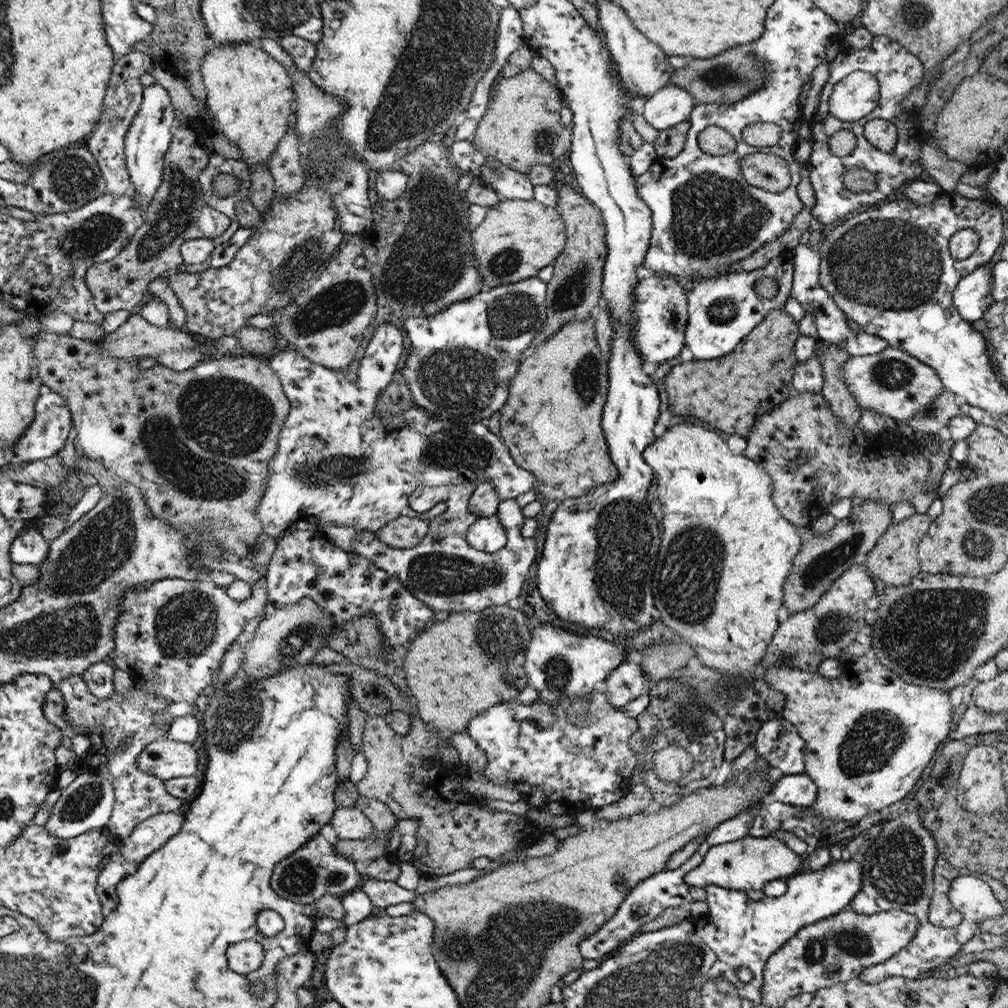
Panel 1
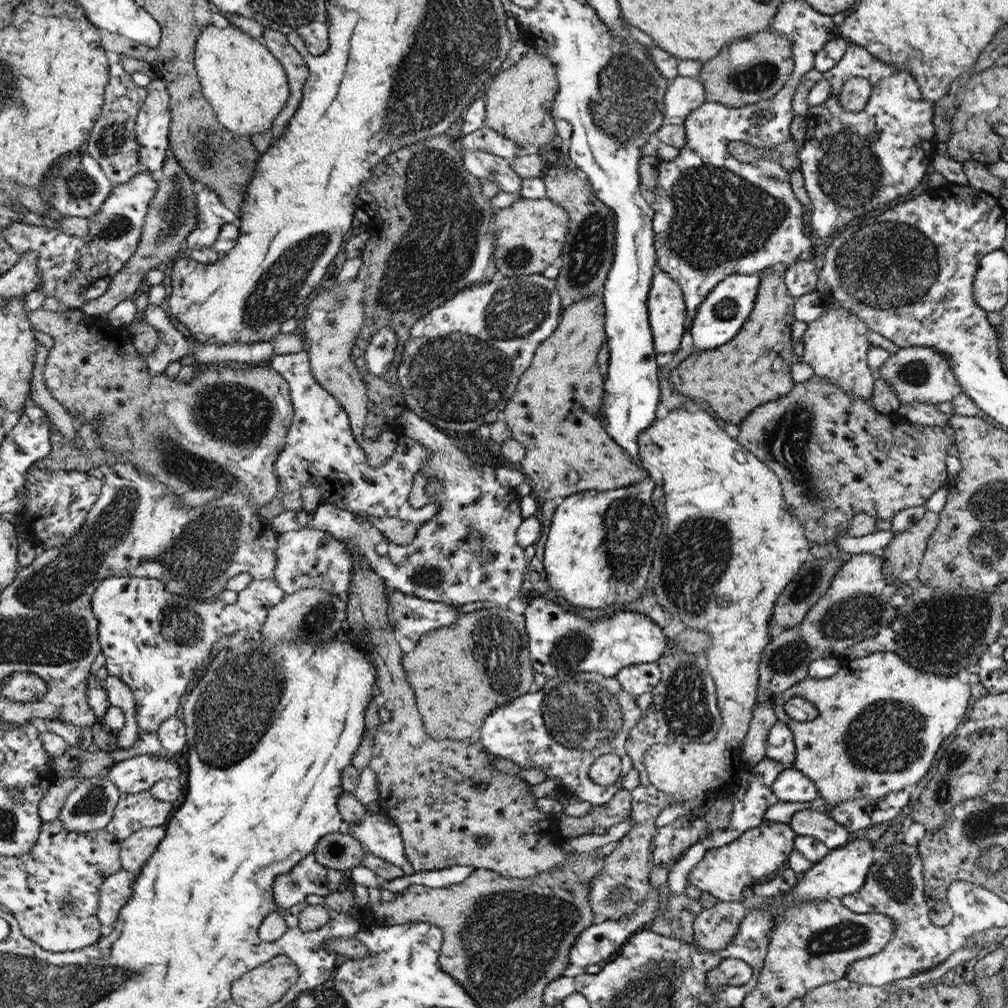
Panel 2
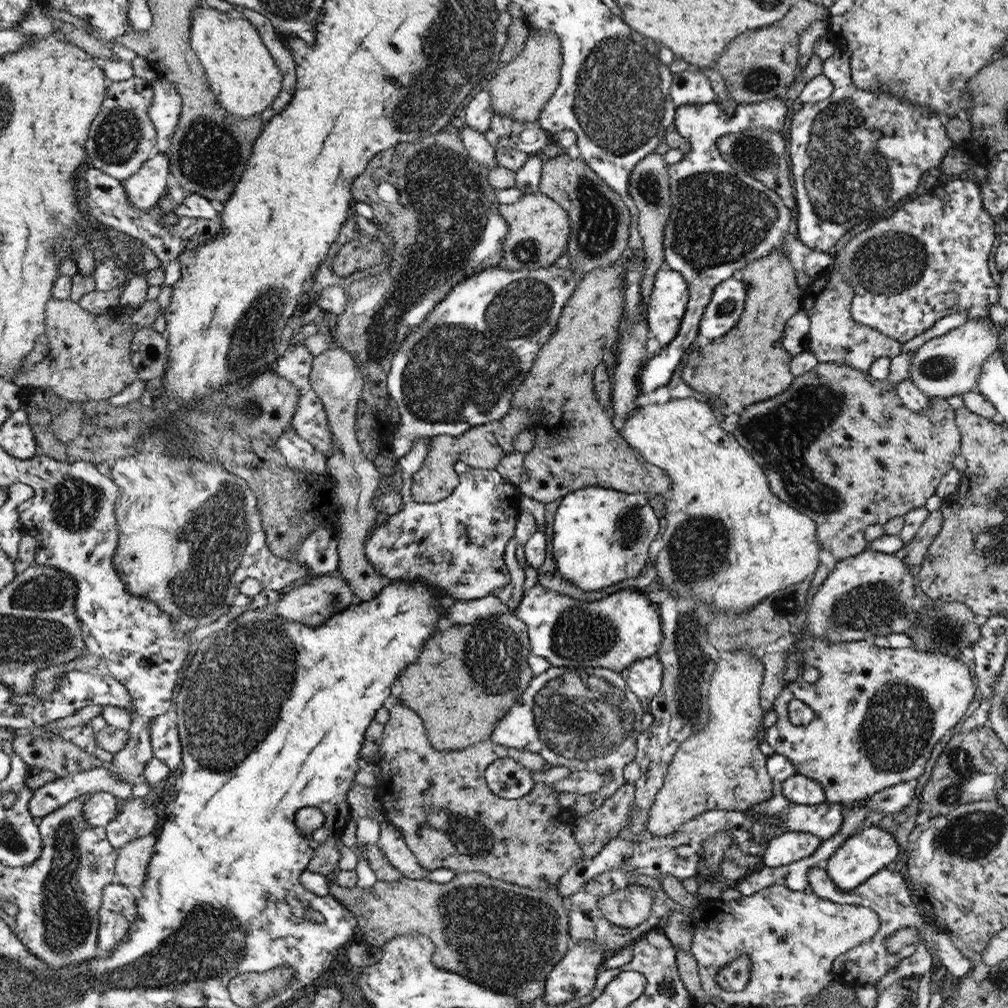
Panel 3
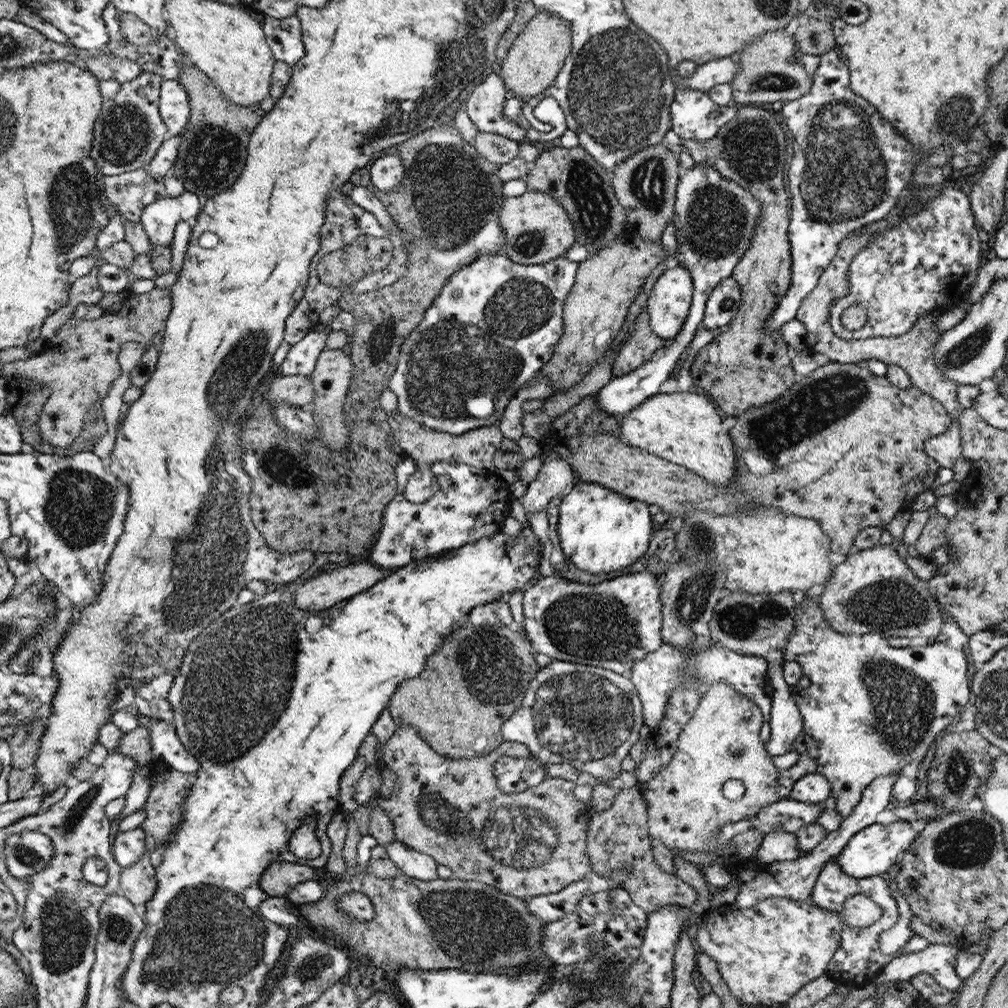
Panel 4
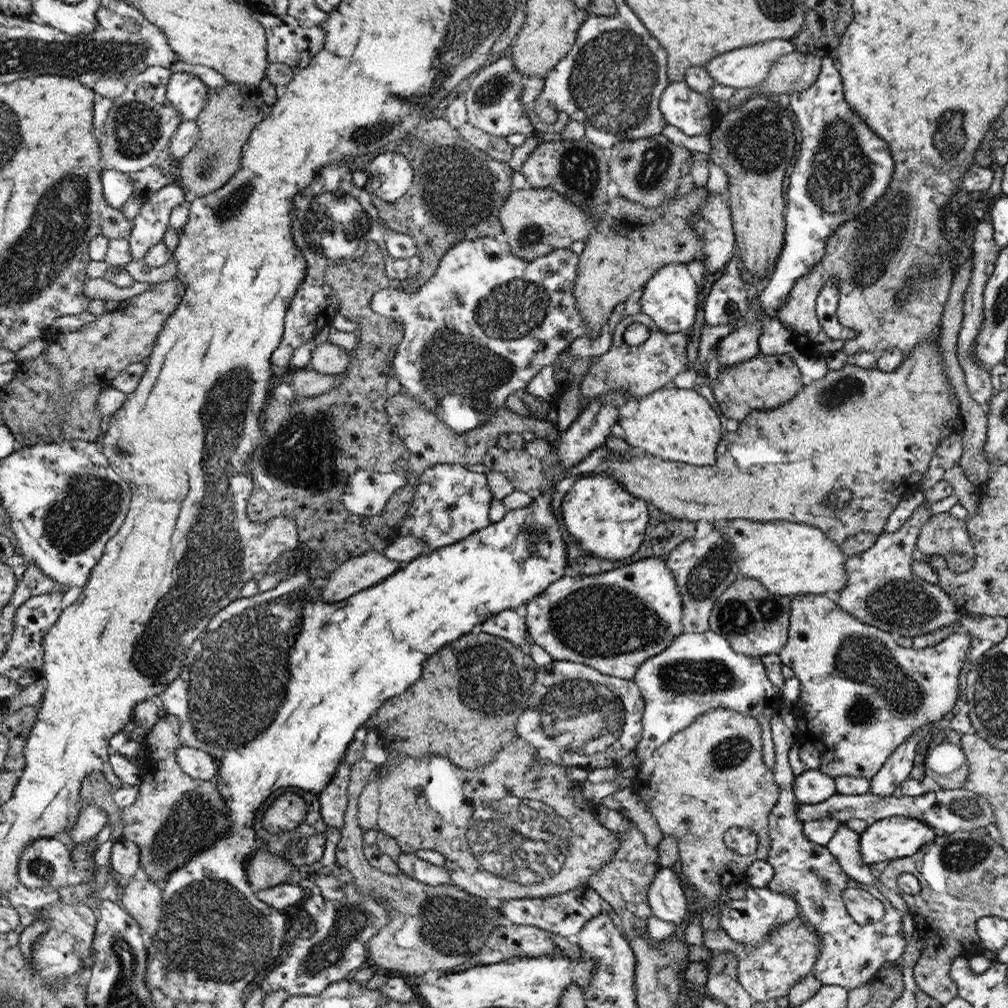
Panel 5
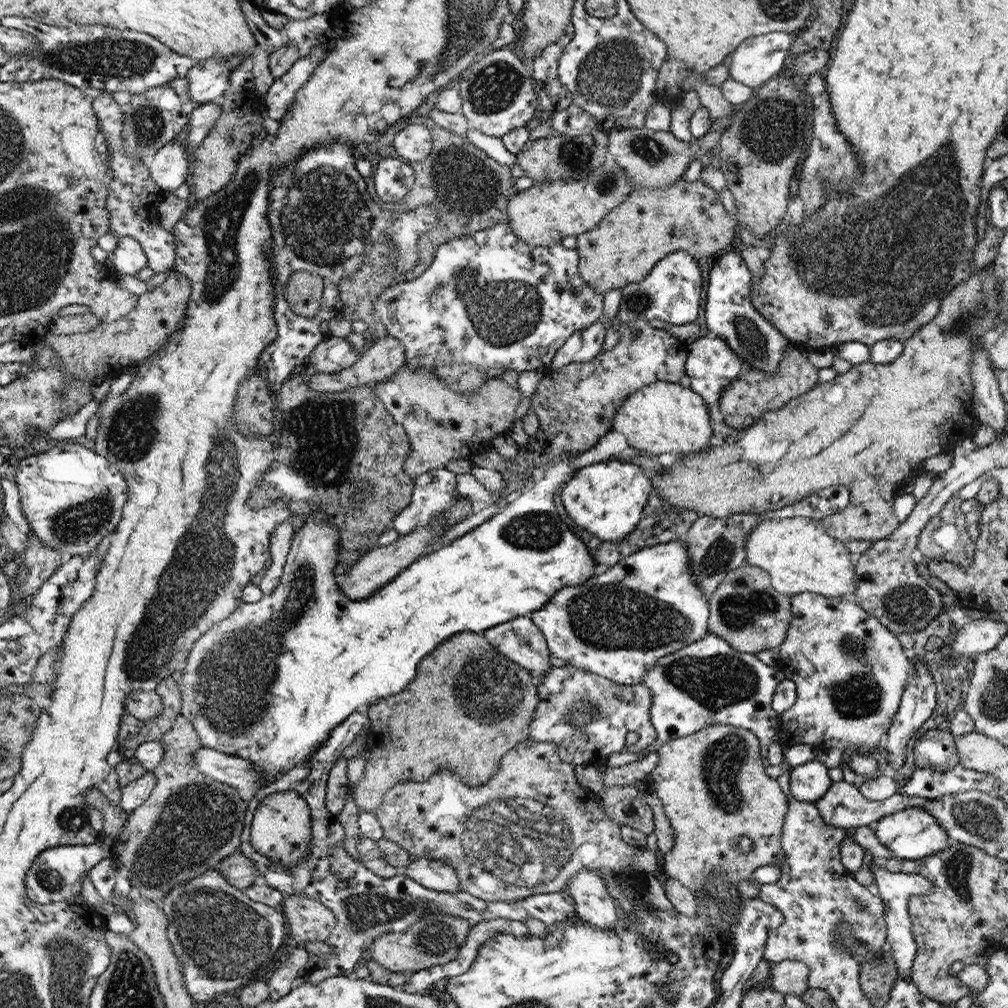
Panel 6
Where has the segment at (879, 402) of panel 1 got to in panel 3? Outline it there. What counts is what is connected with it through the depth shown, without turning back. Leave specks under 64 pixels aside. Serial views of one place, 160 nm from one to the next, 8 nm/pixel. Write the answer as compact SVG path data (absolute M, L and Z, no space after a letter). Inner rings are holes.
M968 319L958 328L928 340L916 350L908 378L928 398L947 400L950 396L958 396L958 393L976 391L983 362L999 350L998 339L994 325L984 319Z

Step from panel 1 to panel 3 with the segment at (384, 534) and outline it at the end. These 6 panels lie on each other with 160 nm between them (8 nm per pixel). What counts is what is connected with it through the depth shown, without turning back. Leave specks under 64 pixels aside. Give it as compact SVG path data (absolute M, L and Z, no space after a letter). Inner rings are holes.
M335 345L313 357L312 388L320 396L328 413L329 430L332 431L333 453L327 458L327 470L338 481L336 496L342 505L341 528L336 537L336 547L340 552L338 575L353 589L358 602L370 602L378 598L384 589L380 583L382 575L365 554L365 542L368 530L376 524L377 511L373 507L372 497L378 492L382 482L380 468L366 457L357 438L358 406L363 397L364 378L355 358L346 349Z

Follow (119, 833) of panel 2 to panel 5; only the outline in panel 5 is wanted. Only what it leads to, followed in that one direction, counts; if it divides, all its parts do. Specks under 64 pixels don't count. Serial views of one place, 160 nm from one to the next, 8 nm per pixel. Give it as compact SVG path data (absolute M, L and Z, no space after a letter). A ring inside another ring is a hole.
M116 840L111 850L110 864L122 884L130 881L141 866L140 846L129 840Z

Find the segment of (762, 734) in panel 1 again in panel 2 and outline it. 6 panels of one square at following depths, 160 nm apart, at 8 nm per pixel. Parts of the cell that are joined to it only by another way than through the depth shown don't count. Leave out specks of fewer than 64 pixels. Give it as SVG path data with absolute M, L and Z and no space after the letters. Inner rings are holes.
M776 720L766 739L767 757L782 763L785 769L792 769L795 766L795 744L792 731L781 720Z

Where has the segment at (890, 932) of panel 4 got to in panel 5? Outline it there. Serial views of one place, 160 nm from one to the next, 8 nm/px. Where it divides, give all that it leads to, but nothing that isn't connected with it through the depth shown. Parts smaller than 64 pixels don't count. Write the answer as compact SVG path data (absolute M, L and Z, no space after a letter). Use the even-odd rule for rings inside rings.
M845 823L826 844L828 851L837 859L845 874L855 882L876 886L880 882L874 869L863 861L860 852L860 835L850 830Z

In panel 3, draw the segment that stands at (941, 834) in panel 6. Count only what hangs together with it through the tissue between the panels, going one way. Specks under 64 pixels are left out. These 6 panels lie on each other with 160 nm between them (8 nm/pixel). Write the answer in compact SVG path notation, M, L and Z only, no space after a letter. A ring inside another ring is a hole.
M866 827L845 840L845 843L829 858L826 874L839 889L849 891L869 881L883 868L892 866L900 847L892 833L878 827Z

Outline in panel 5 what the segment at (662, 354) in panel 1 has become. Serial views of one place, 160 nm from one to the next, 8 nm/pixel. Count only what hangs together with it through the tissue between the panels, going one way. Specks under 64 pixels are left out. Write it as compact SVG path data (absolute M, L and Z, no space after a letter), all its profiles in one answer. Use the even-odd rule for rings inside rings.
M670 264L658 269L653 278L642 288L638 300L642 313L650 315L656 326L664 333L683 333L696 320L696 302L698 286L688 272L687 264Z

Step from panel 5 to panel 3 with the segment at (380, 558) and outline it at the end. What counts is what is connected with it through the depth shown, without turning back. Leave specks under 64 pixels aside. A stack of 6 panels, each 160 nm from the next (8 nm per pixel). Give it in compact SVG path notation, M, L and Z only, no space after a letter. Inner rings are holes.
M340 576L316 577L303 584L300 587L296 587L288 593L285 593L278 602L278 606L272 607L273 613L278 617L290 622L300 622L304 626L312 626L318 628L328 622L330 617L334 614L340 614L342 610L346 610L356 601L356 597L353 594L353 589Z

